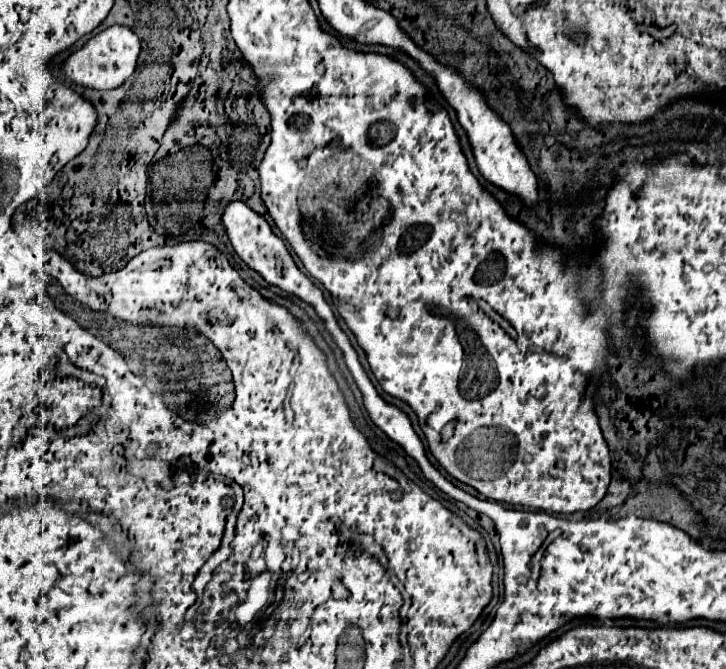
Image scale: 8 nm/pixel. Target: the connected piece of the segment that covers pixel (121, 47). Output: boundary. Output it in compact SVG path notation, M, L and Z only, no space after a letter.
M113 25L90 38L80 50L68 56L64 64L64 74L80 86L94 90L112 90L122 86L136 70L141 44L134 31L126 26Z

